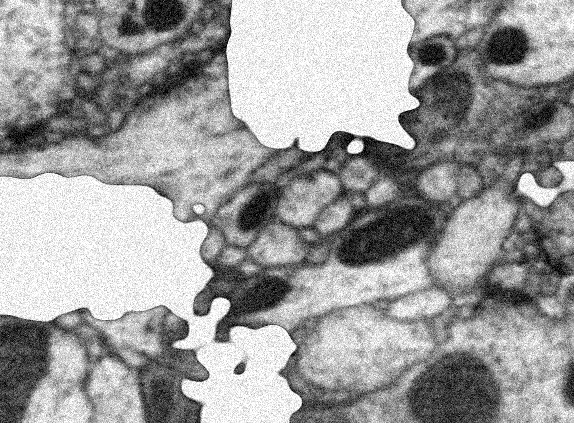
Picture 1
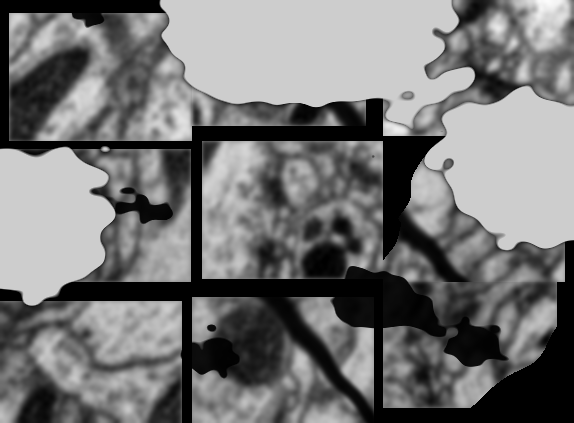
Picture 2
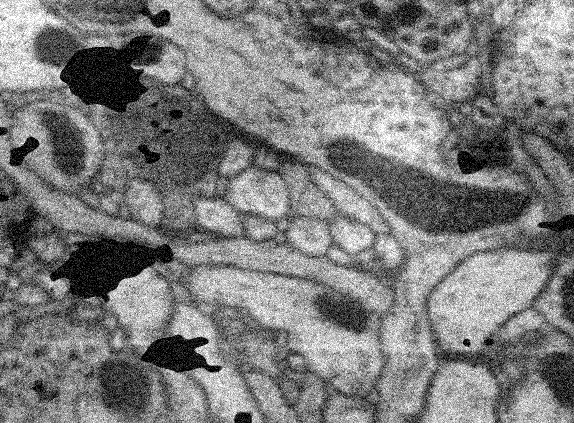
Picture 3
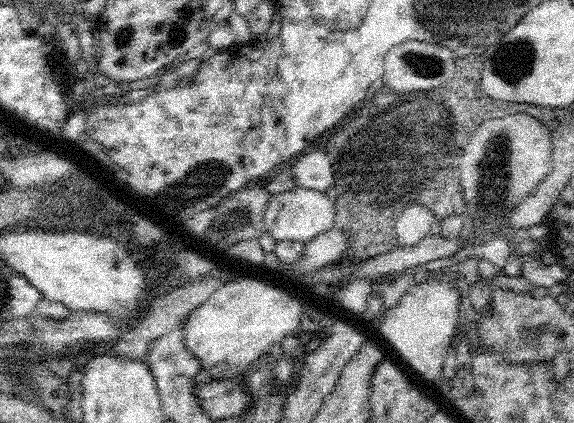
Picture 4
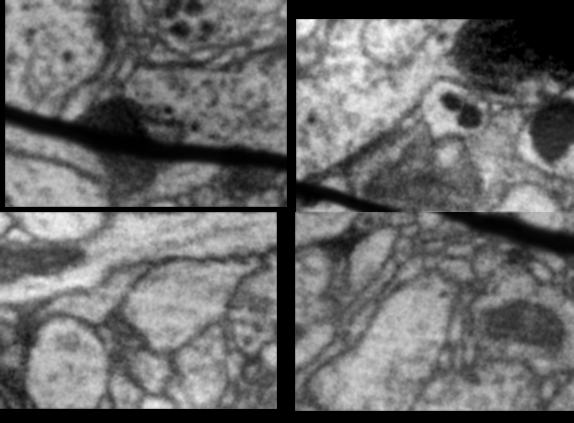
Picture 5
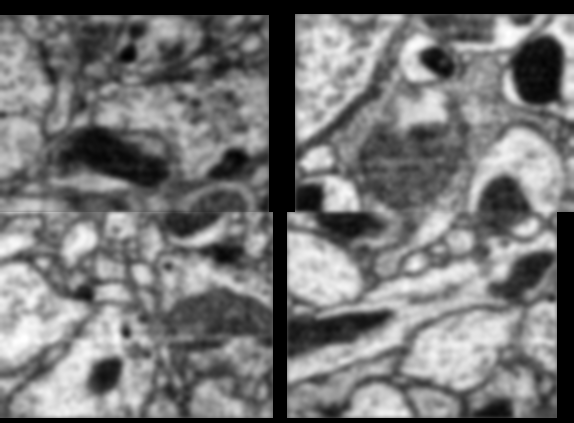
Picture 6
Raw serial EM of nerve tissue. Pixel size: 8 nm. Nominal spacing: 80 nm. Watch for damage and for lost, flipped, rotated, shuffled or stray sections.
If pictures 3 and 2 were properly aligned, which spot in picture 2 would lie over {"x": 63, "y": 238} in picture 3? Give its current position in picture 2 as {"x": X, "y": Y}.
{"x": 519, "y": 52}

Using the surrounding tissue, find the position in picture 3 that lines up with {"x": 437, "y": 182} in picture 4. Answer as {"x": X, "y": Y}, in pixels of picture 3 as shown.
{"x": 126, "y": 168}

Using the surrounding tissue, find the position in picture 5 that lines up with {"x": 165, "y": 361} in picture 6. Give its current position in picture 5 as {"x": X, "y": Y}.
{"x": 451, "y": 361}

